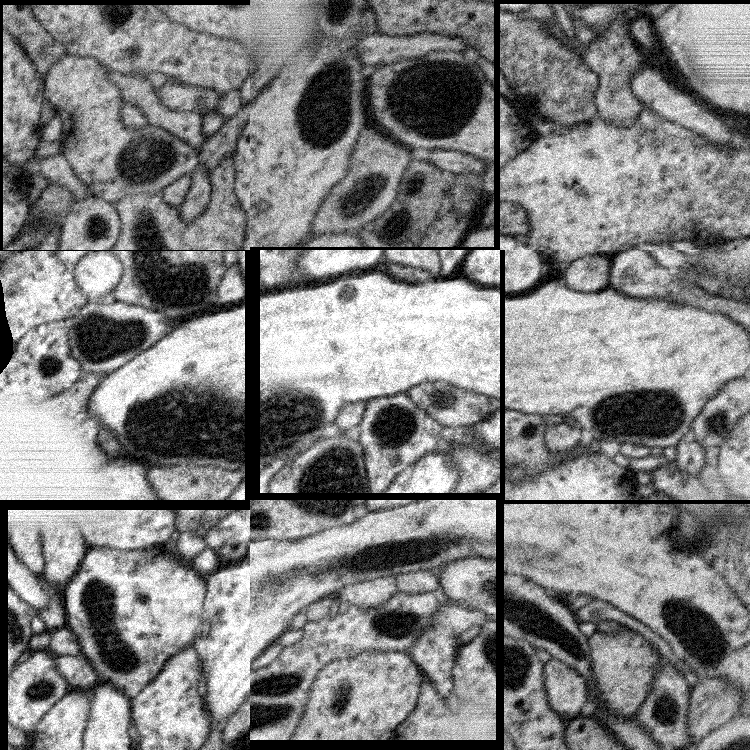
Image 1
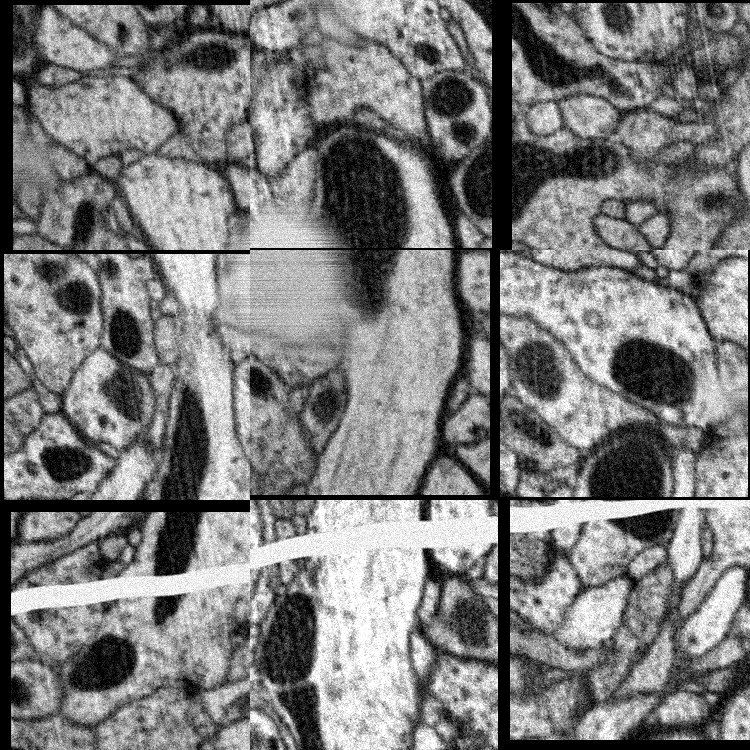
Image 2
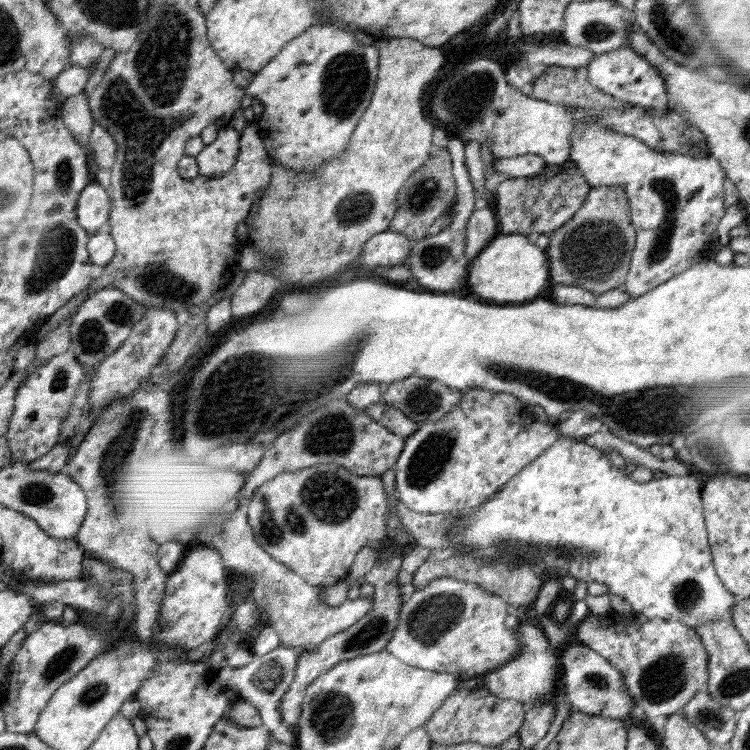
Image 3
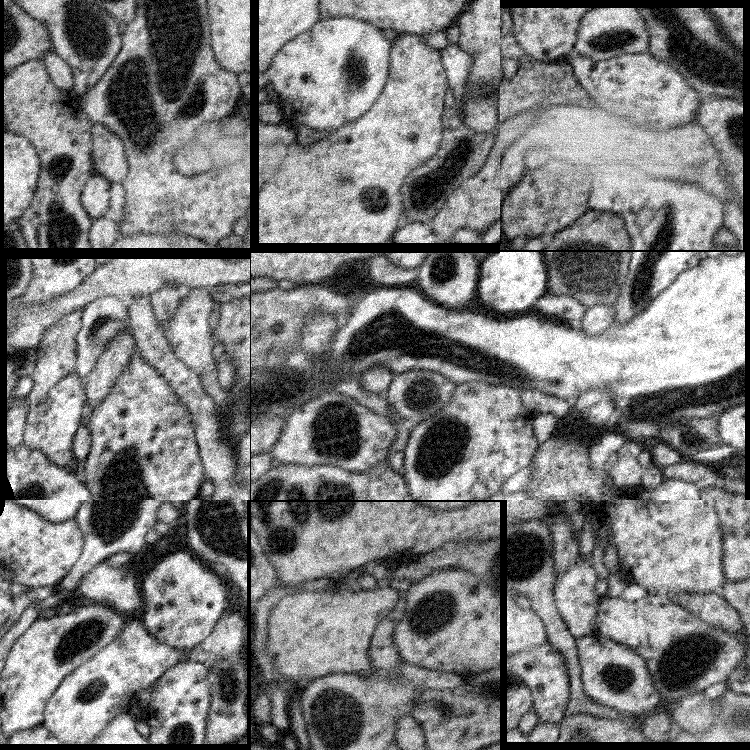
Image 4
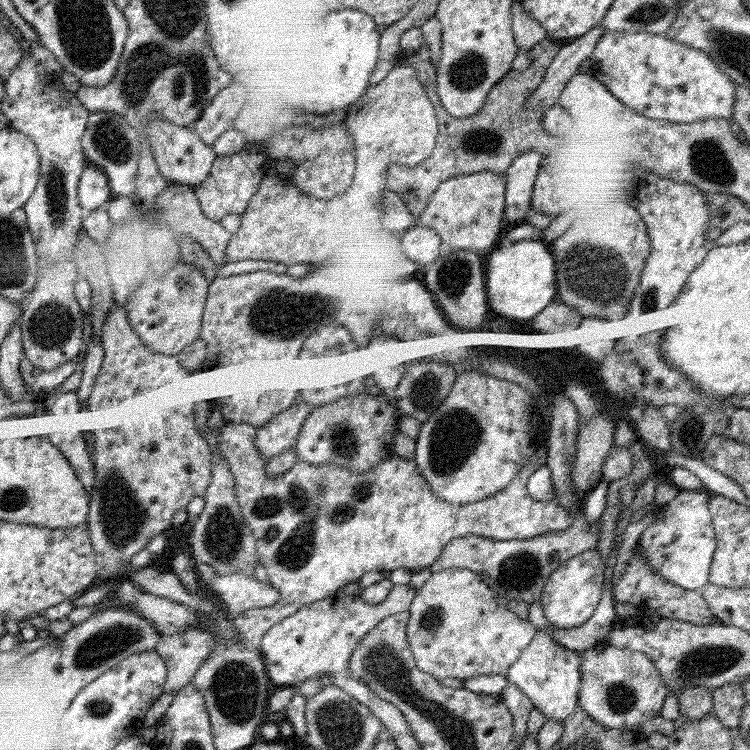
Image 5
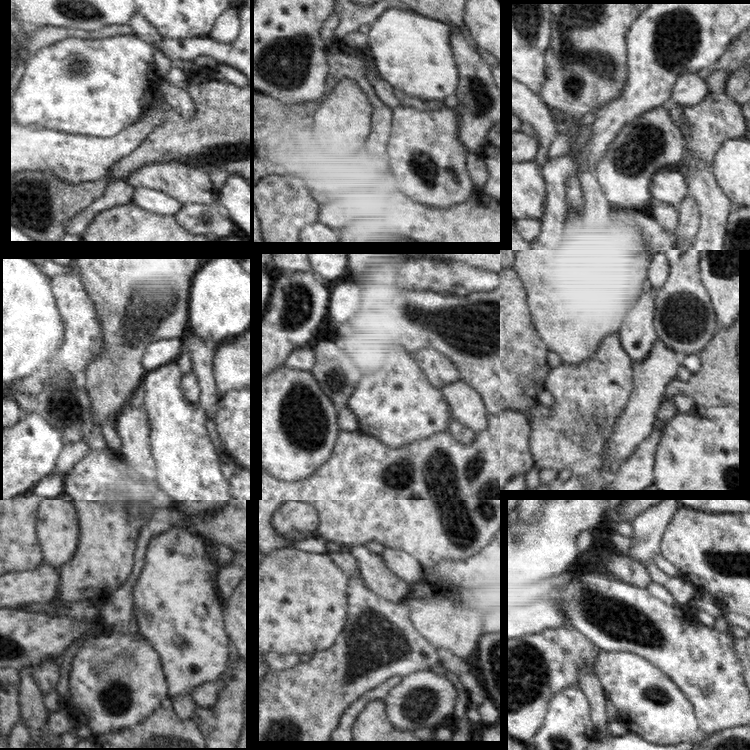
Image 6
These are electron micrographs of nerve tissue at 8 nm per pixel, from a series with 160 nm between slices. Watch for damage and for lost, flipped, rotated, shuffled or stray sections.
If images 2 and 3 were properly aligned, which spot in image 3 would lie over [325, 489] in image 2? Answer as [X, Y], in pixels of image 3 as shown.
[510, 391]

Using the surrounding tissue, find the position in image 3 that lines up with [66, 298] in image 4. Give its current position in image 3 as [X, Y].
[60, 290]

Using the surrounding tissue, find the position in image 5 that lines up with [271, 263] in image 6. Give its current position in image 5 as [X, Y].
[488, 256]

